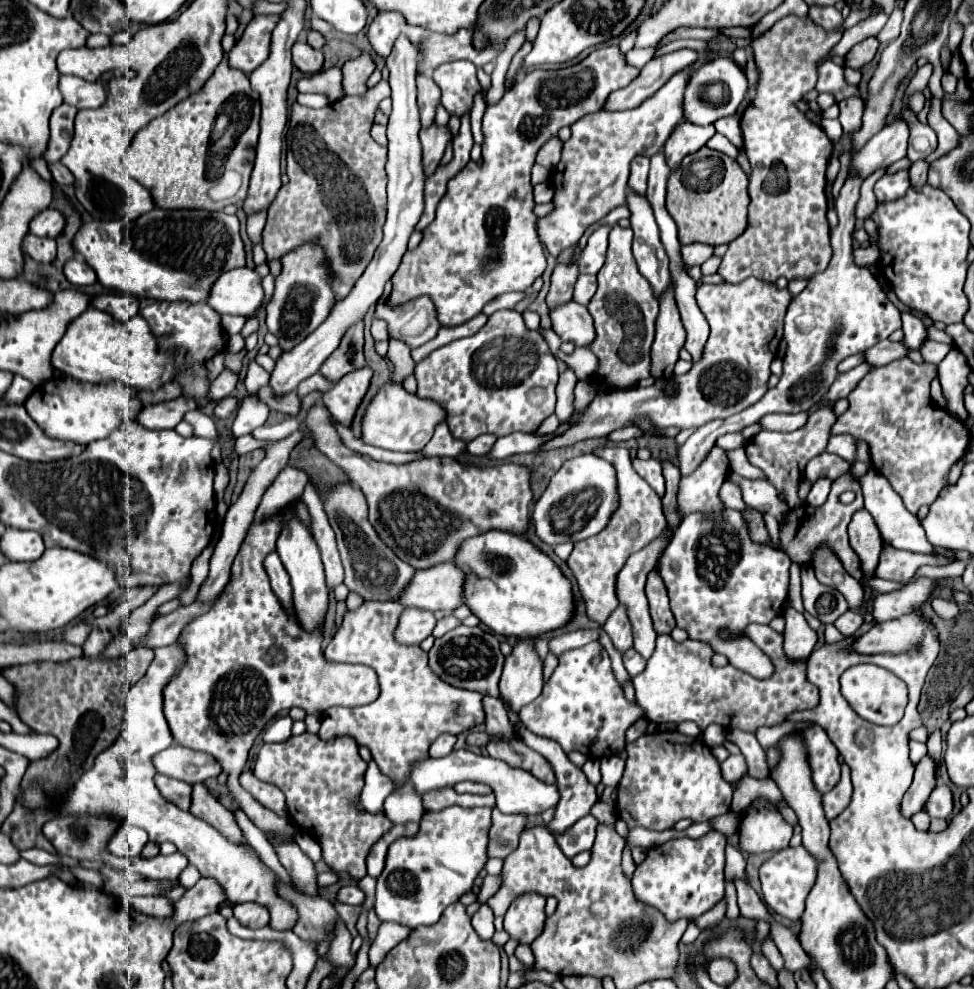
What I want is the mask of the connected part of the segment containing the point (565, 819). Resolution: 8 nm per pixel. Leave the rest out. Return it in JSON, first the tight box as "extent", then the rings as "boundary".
{"extent":[524,727,596,835],"boundary":[[[524,727],[524,743],[538,751],[540,755],[544,755],[548,759],[548,763],[552,765],[554,773],[556,773],[556,785],[558,785],[558,791],[560,791],[560,801],[558,801],[558,807],[556,807],[556,815],[554,819],[546,825],[546,829],[552,833],[552,835],[562,835],[568,827],[572,827],[578,819],[582,819],[584,815],[590,813],[592,805],[596,803],[596,787],[592,783],[588,783],[586,775],[582,773],[582,769],[576,769],[576,765],[570,763],[568,755],[558,749],[558,745],[554,741],[548,741],[544,737],[536,737],[534,733],[528,733],[528,729]]]}

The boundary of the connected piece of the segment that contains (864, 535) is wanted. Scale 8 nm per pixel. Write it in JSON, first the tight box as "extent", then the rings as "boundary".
{"extent":[848,509,882,587],"boundary":[[[860,509],[852,517],[852,521],[848,525],[848,533],[850,533],[850,545],[862,561],[860,583],[862,583],[862,587],[866,587],[866,583],[870,579],[874,579],[874,571],[880,561],[880,551],[882,551],[880,531],[878,531],[872,515],[866,509]]]}

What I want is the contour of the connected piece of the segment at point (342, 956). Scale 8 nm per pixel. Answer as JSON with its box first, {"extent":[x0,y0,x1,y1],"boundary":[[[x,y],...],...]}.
{"extent":[332,921,356,971],"boundary":[[[338,921],[338,929],[340,929],[340,937],[336,937],[336,945],[332,947],[332,959],[336,965],[344,965],[348,971],[352,971],[352,967],[356,965],[356,955],[350,953],[352,935],[348,933],[342,921]]]}

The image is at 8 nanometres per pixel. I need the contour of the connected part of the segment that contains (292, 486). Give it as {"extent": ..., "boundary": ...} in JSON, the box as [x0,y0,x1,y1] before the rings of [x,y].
{"extent":[252,467,310,523],"boundary":[[[284,467],[282,473],[276,477],[276,481],[264,493],[262,503],[256,509],[252,523],[266,521],[272,513],[278,513],[288,503],[298,501],[308,483],[310,483],[310,475],[306,471],[296,469],[296,467]]]}

